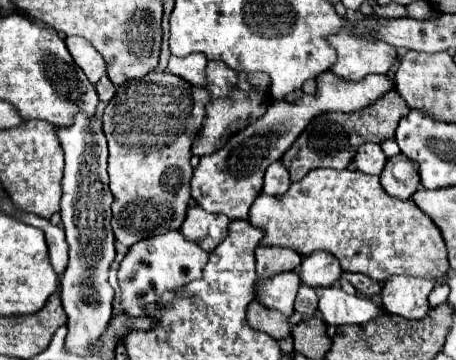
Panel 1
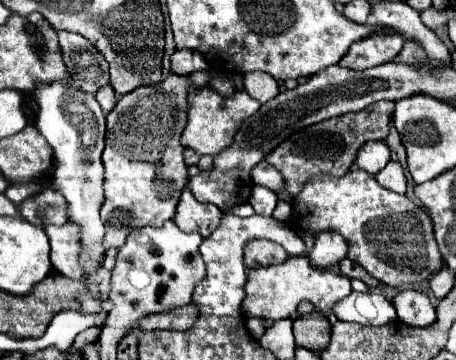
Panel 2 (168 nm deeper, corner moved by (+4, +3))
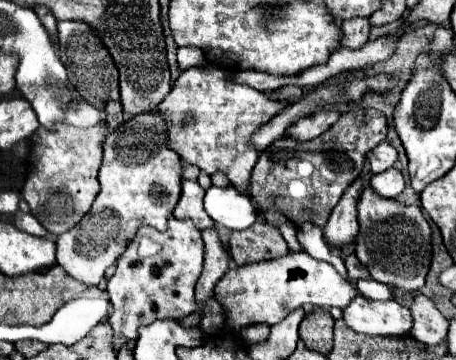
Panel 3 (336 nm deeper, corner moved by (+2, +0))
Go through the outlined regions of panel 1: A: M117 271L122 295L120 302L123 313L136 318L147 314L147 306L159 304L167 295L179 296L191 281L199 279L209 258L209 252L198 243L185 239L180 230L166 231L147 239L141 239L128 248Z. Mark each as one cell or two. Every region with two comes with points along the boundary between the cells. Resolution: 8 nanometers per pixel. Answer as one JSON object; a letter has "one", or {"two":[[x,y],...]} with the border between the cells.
{"A":"one"}

